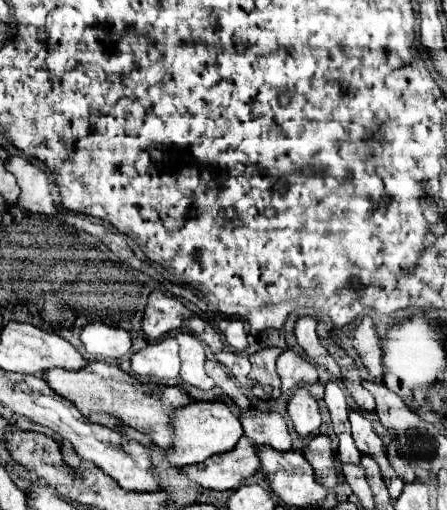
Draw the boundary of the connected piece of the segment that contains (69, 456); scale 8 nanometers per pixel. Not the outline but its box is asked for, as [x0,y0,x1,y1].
[60,440,82,470]

